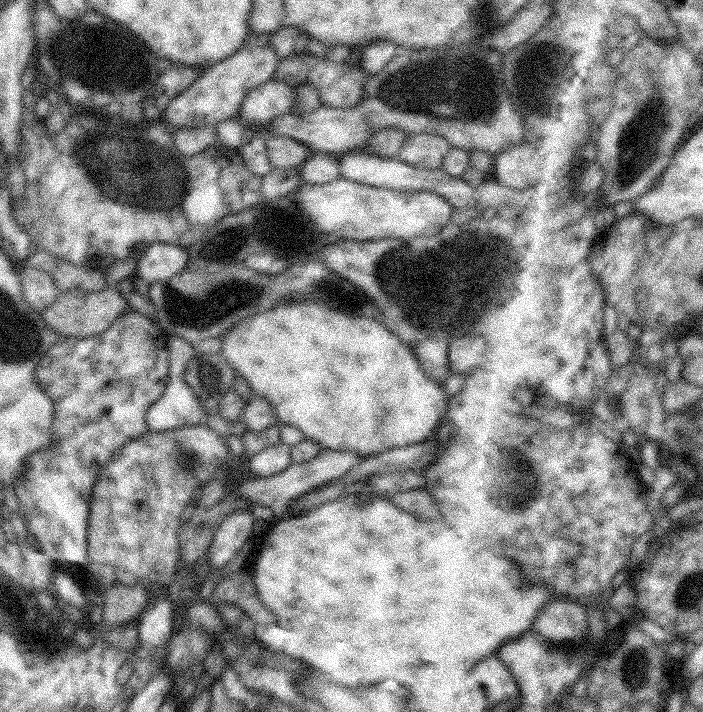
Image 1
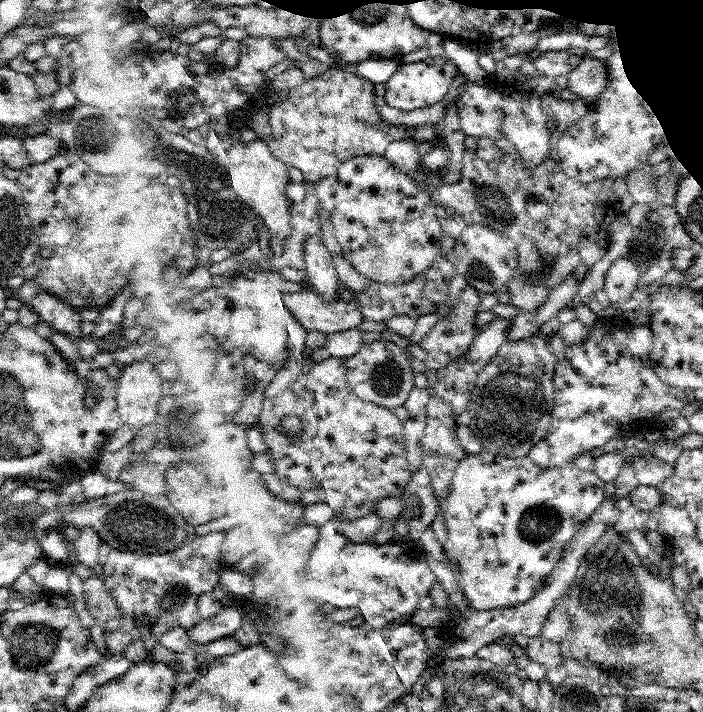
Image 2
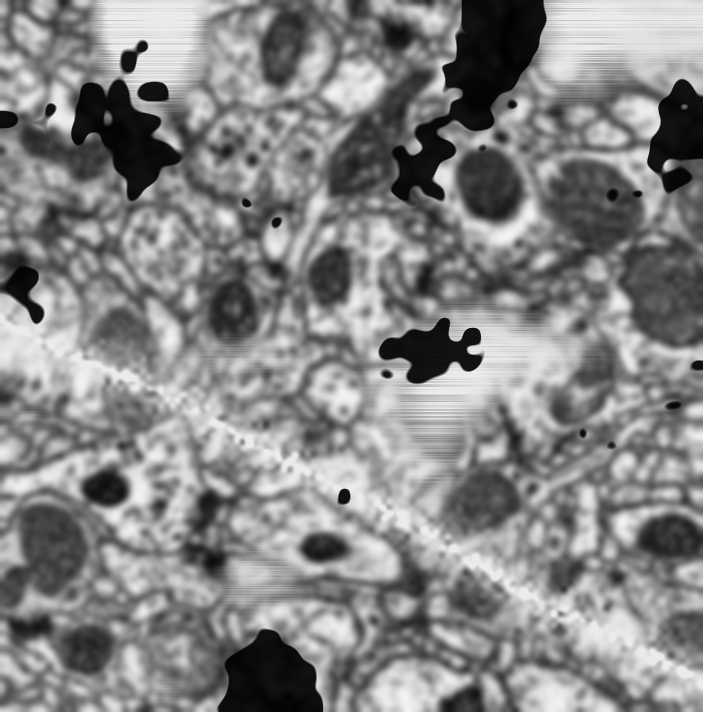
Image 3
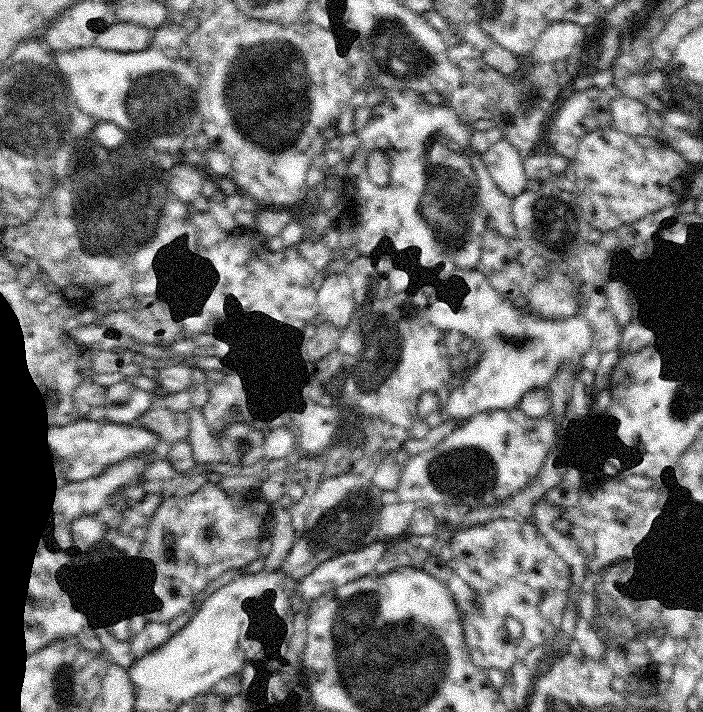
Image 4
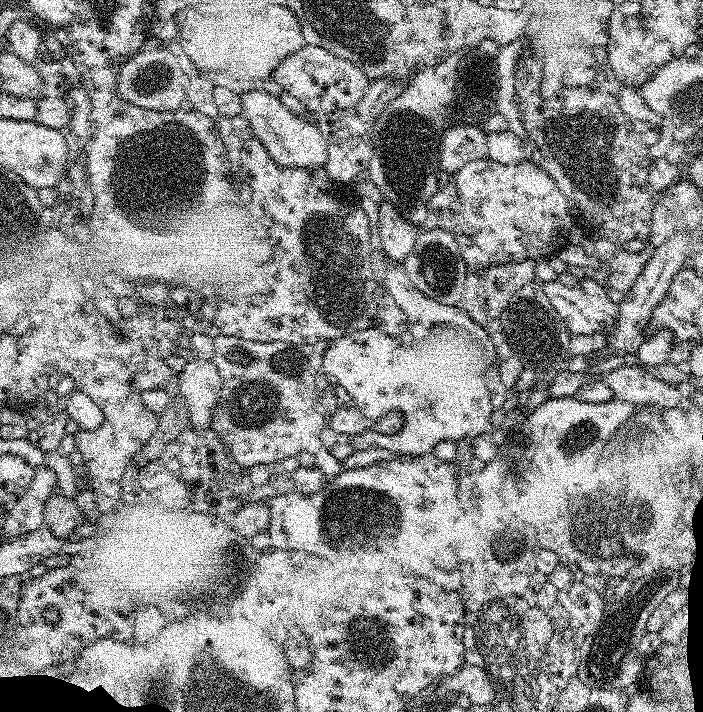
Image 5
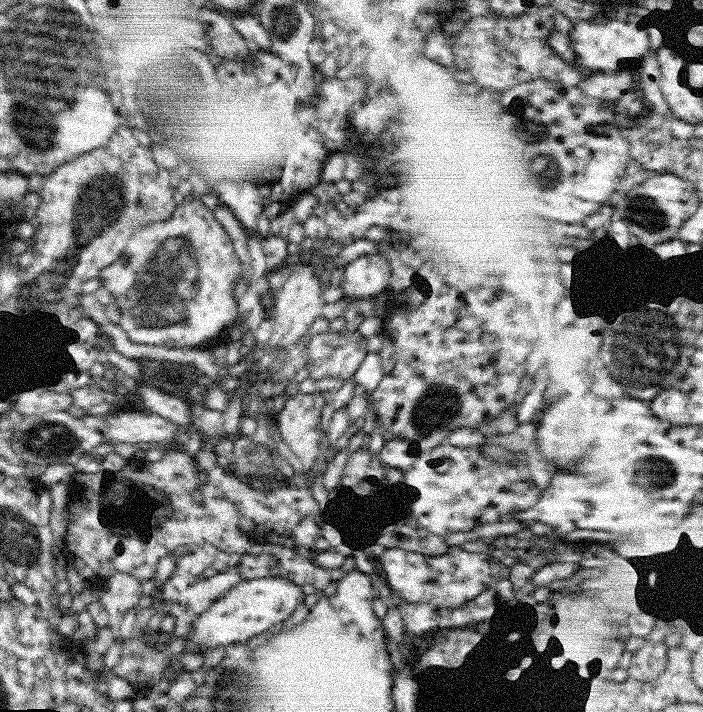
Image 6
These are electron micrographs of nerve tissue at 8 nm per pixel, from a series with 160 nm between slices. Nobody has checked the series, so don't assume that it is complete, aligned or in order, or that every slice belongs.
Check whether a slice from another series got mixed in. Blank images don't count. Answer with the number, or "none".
1

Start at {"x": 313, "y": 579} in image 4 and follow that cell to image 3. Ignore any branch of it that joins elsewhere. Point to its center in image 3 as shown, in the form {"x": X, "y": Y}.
{"x": 480, "y": 649}

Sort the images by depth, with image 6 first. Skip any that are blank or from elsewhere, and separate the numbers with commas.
6, 2, 3, 4, 5

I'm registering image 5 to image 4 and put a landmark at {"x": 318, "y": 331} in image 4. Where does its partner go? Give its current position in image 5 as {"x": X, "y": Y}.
{"x": 175, "y": 398}

